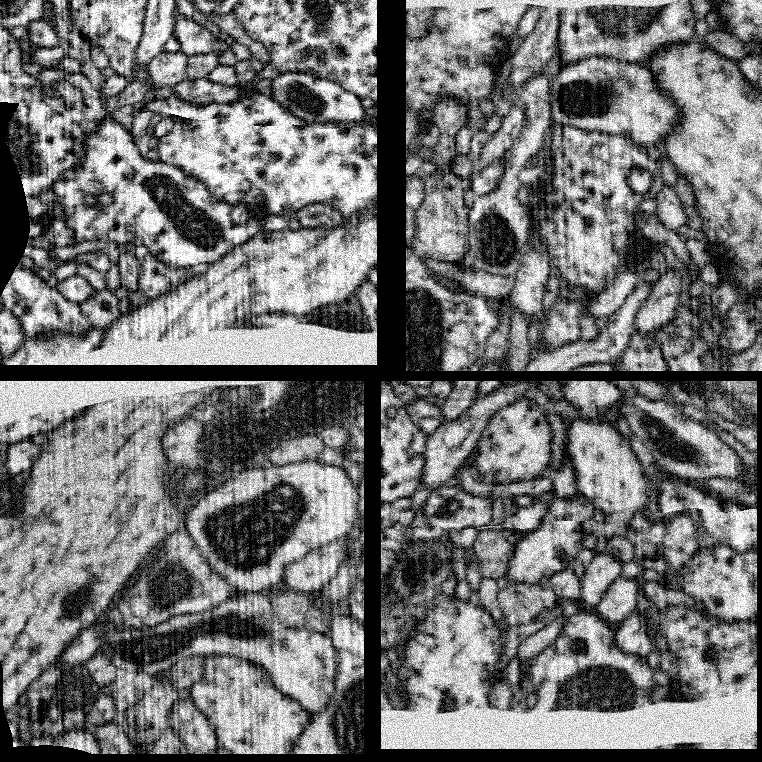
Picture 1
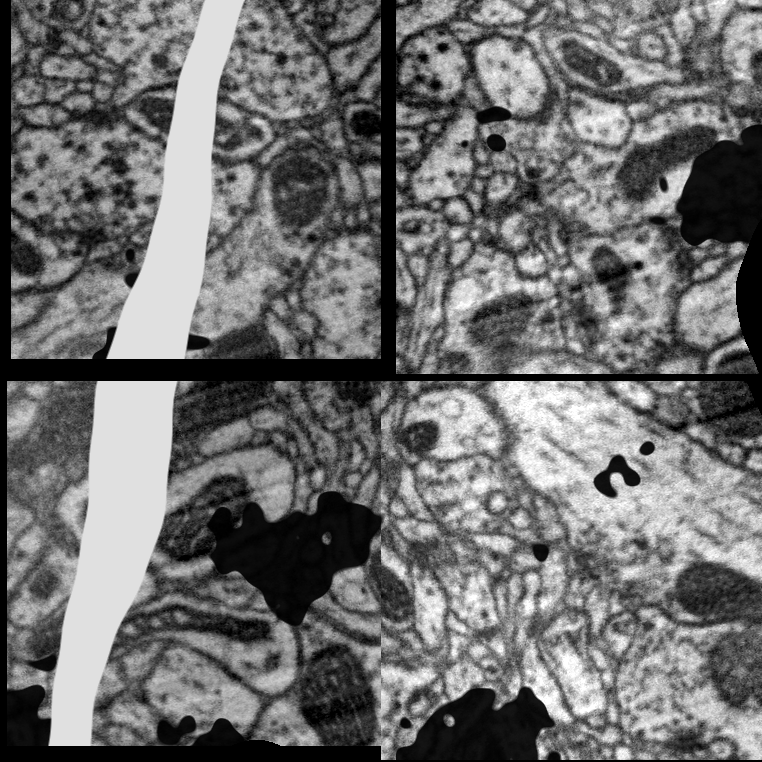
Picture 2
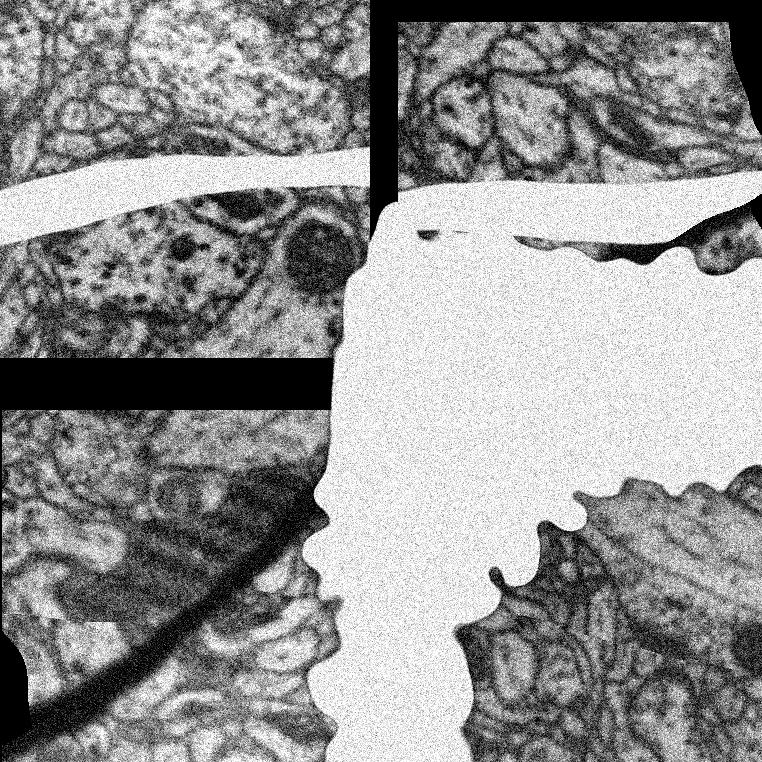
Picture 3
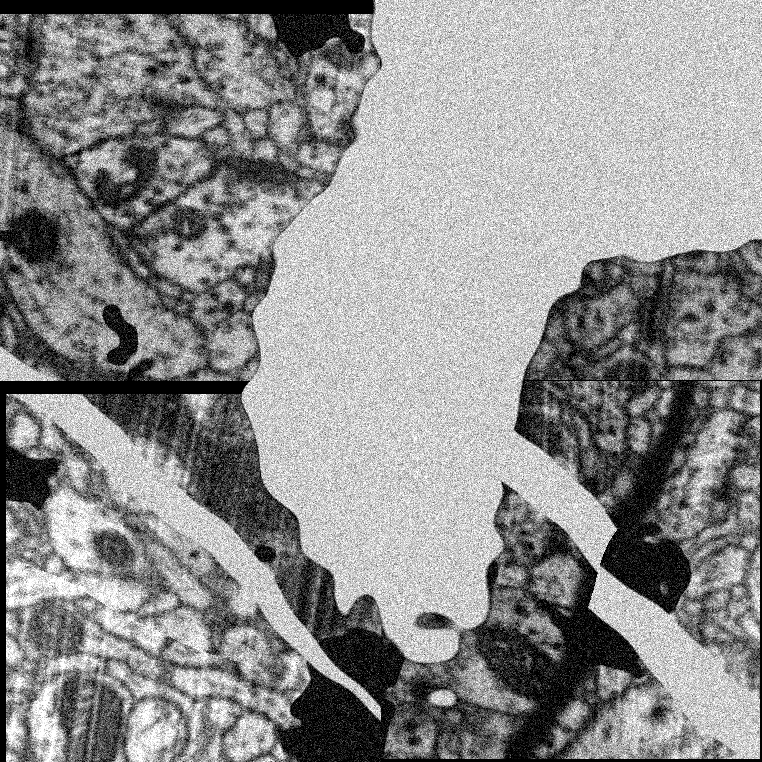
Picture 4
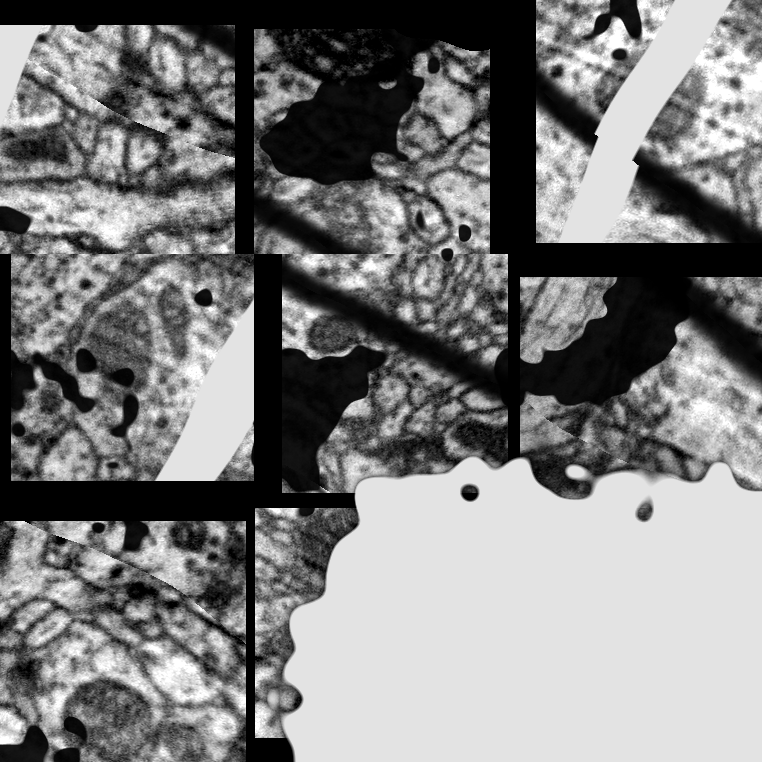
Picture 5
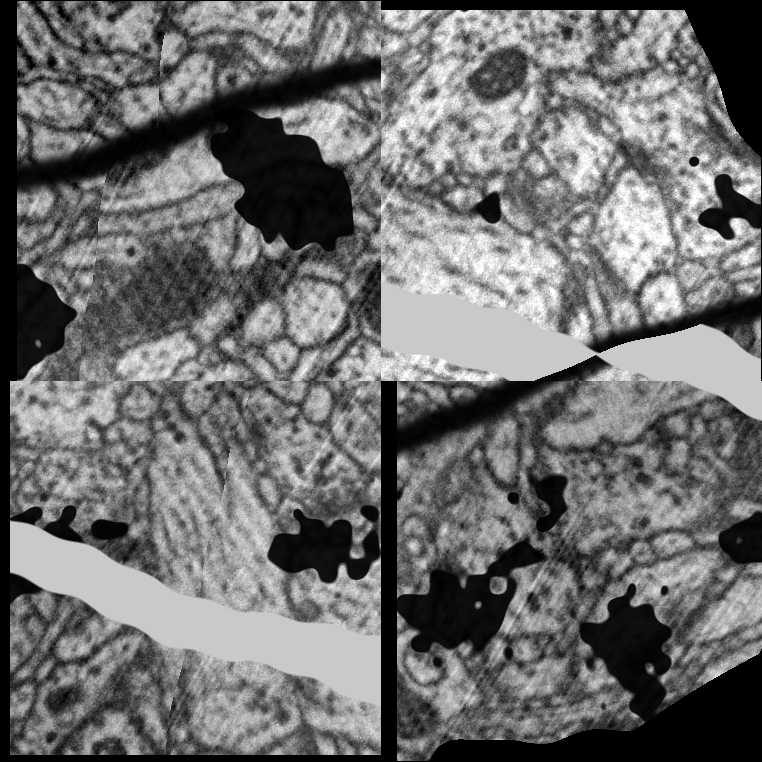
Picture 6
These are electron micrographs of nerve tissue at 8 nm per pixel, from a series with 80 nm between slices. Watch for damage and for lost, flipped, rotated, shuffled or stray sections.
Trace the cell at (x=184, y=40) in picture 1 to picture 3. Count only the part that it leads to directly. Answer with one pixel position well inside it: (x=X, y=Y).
(x=122, y=97)

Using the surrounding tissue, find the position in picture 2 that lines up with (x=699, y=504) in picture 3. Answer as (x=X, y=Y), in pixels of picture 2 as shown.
(x=674, y=459)

